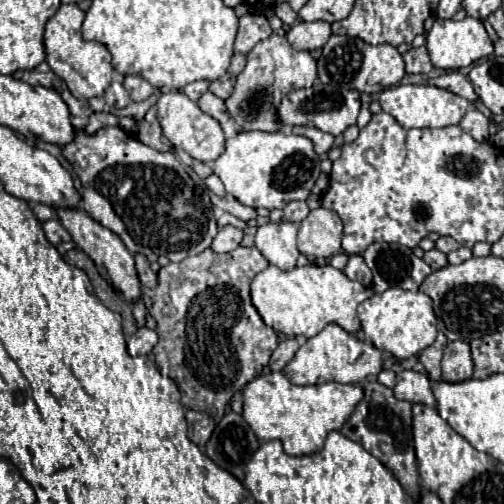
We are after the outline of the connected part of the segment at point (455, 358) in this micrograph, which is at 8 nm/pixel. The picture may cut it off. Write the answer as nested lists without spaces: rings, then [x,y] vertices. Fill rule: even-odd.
[[[456,340],[448,342],[442,358],[442,378],[446,382],[460,382],[472,378],[474,362],[470,356],[470,344]]]

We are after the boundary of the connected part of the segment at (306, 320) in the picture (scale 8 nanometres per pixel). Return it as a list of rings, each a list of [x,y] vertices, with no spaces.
[[[306,264],[302,268],[294,268],[284,272],[276,266],[268,266],[260,274],[254,276],[252,286],[252,304],[262,316],[264,324],[282,332],[286,336],[316,336],[326,324],[338,324],[346,332],[356,332],[360,328],[358,320],[358,304],[364,302],[370,294],[368,288],[360,282],[350,280],[342,270],[330,264]]]

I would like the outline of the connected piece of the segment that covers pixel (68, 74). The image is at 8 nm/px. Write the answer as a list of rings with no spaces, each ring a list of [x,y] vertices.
[[[62,4],[58,12],[46,22],[44,46],[46,46],[46,62],[52,72],[56,72],[78,100],[88,100],[94,96],[102,96],[108,84],[112,82],[112,56],[108,48],[100,42],[84,42],[82,38],[82,22],[86,12],[76,4]]]

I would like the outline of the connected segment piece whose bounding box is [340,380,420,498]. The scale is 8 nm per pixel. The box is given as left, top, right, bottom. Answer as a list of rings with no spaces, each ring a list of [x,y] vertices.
[[[366,380],[360,384],[364,390],[364,398],[356,404],[352,416],[344,422],[342,434],[350,440],[362,444],[372,456],[376,456],[392,474],[398,478],[402,488],[412,496],[420,496],[420,480],[416,472],[416,454],[414,454],[414,440],[412,440],[412,404],[396,400],[392,390],[382,386],[376,380]]]

